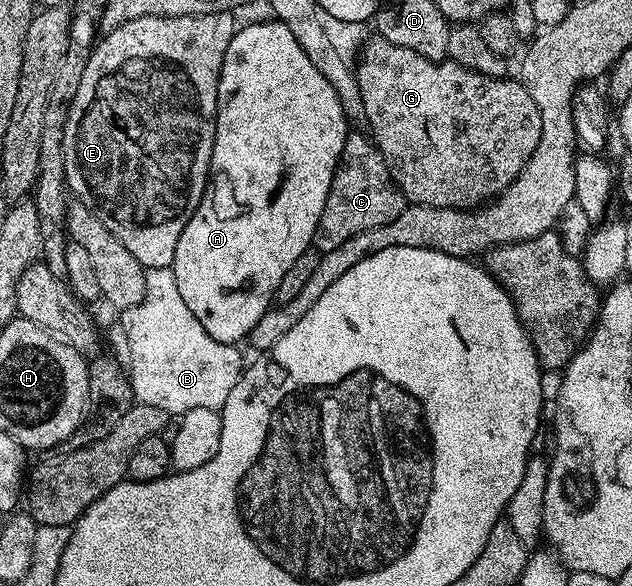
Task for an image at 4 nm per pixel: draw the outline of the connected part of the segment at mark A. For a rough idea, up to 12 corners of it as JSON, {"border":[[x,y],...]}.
{"border":[[293,30],[236,31],[185,306],[250,337],[317,230],[349,121]]}

